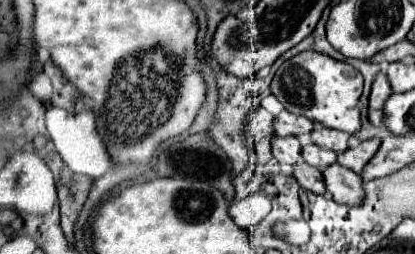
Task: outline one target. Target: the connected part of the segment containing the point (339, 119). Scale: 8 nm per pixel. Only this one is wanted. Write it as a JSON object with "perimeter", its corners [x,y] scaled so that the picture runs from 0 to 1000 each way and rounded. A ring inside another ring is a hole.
{"perimeter":[[[735,197],[687,236],[667,268],[653,323],[653,362],[696,441],[725,457],[735,449],[754,480],[773,480],[778,496],[841,528],[855,528],[870,504],[870,433],[860,417],[860,386],[875,362],[875,299],[836,244],[817,244],[759,197]]]}

